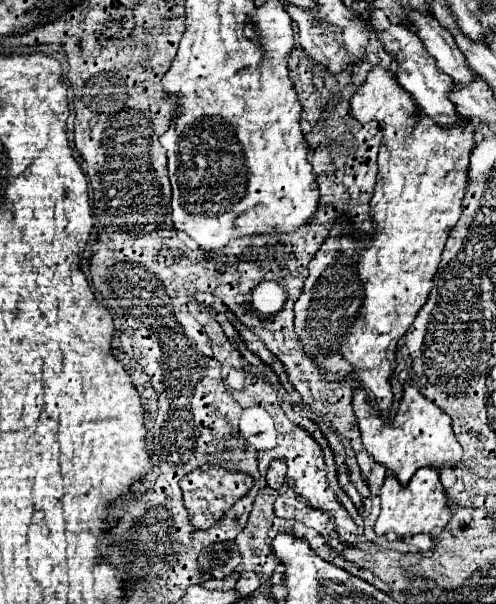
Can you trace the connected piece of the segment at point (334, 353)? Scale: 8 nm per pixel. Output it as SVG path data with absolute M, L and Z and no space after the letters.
M383 67L371 69L367 81L351 97L351 113L357 121L362 124L370 121L387 123L379 151L377 183L369 201L373 233L369 233L367 239L361 235L347 235L355 233L353 223L349 223L347 217L339 217L335 221L329 237L309 263L309 277L305 279L303 293L295 303L293 321L303 353L317 363L323 379L329 383L343 383L349 375L353 375L361 387L367 387L375 395L375 405L383 417L389 417L389 409L393 405L389 377L395 365L397 341L407 333L419 309L425 305L447 233L461 217L461 199L467 189L467 167L473 145L473 127L467 119L463 119L465 125L441 129L429 117L425 117L425 121L415 121L415 107L417 105L411 93L407 93L397 83L395 75Z

